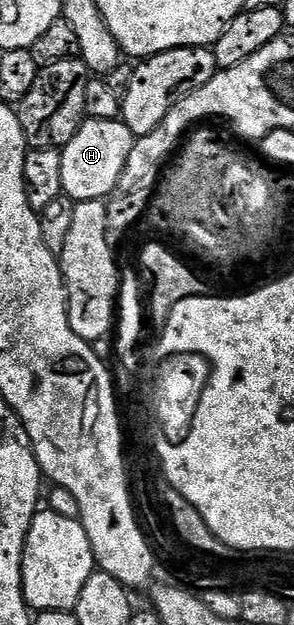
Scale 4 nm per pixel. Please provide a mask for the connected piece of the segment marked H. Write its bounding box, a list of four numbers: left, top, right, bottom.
[61,118,136,203]

